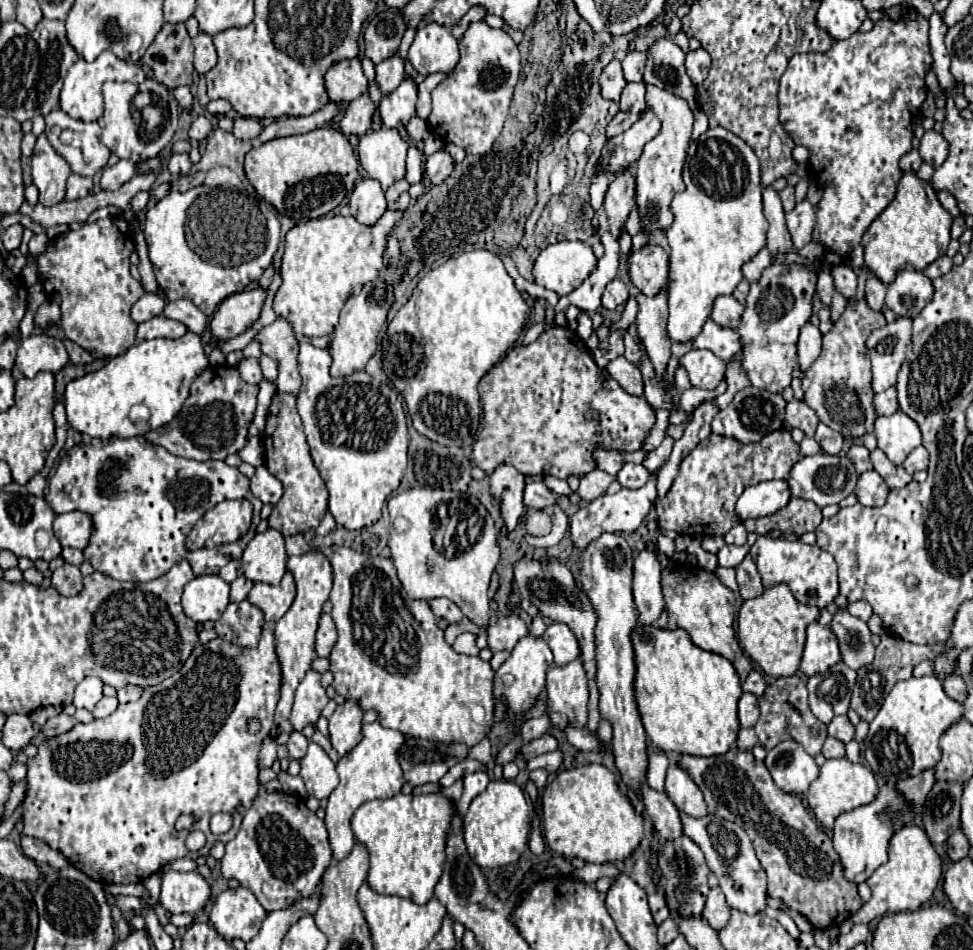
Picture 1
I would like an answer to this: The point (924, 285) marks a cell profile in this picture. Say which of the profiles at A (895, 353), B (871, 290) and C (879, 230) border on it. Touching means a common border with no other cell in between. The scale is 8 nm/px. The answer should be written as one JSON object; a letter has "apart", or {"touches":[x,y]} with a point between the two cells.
{"A":{"touches":[906,316]},"B":{"touches":[884,296]},"C":{"touches":[903,270]}}

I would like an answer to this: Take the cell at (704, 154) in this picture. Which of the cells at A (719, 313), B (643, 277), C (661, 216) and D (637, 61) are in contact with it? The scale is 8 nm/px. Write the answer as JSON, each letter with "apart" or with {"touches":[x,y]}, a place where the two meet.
{"A":{"touches":[714,301]},"B":{"touches":[668,270]},"C":{"touches":[678,191]},"D":"apart"}

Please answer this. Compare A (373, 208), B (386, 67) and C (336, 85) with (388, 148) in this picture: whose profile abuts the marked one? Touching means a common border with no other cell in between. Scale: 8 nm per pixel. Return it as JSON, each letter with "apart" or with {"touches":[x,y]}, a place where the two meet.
{"A":{"touches":[377,181]},"B":"apart","C":"apart"}

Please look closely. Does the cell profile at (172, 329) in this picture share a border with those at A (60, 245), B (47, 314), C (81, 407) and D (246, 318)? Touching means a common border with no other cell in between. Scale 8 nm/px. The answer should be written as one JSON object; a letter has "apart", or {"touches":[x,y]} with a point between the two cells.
{"A":{"touches":[135,332]},"B":"apart","C":{"touches":[163,337]},"D":"apart"}

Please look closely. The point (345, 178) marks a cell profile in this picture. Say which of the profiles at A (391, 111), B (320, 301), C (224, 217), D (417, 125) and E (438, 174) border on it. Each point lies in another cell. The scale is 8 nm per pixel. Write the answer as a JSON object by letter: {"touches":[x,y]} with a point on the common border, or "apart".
{"A":"apart","B":{"touches":[312,218]},"C":{"touches":[267,201]},"D":"apart","E":"apart"}

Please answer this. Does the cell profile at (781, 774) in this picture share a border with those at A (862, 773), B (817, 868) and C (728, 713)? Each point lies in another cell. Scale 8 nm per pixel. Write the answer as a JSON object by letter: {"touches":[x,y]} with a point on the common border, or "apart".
{"A":{"touches":[812,781]},"B":{"touches":[776,784]},"C":"apart"}

